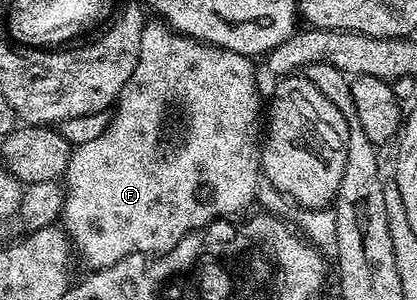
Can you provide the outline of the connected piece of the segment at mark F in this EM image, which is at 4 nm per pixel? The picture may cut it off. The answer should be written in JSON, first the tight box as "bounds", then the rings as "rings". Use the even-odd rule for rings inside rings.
{"bounds":[59,20,262,272],"rings":[[[159,20],[145,21],[142,28],[142,48],[138,52],[138,64],[134,64],[134,72],[130,72],[130,80],[126,80],[126,84],[122,88],[120,97],[114,103],[114,109],[111,111],[112,119],[106,128],[106,132],[102,132],[102,136],[98,136],[94,140],[88,141],[86,144],[75,147],[70,156],[70,164],[66,168],[62,179],[64,187],[64,207],[59,216],[59,221],[62,223],[62,229],[68,236],[68,241],[72,244],[72,249],[82,261],[88,265],[89,271],[95,272],[104,270],[107,266],[118,264],[118,260],[122,260],[131,254],[143,254],[145,256],[159,256],[167,252],[170,248],[174,248],[174,244],[184,242],[187,239],[187,234],[192,234],[195,230],[200,230],[203,226],[211,224],[215,218],[228,218],[231,214],[240,214],[247,208],[251,202],[256,198],[256,185],[260,183],[262,177],[262,167],[260,164],[260,151],[262,149],[262,102],[260,106],[260,94],[256,91],[256,70],[252,67],[253,59],[246,54],[239,54],[238,52],[230,52],[226,48],[218,48],[217,46],[208,46],[204,42],[199,42],[193,38],[188,38],[185,34],[178,34],[170,26],[164,25]]]}

